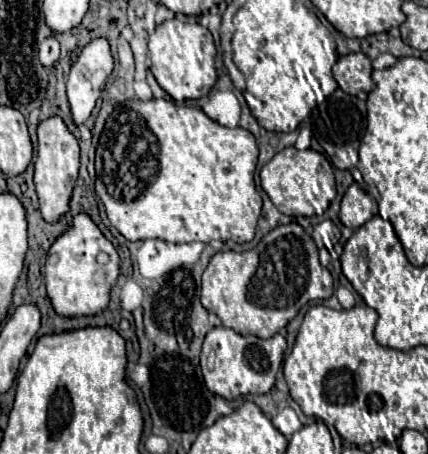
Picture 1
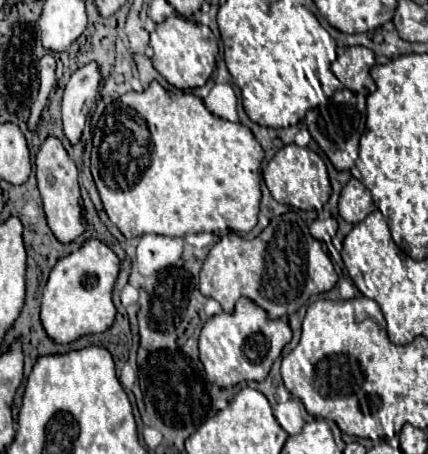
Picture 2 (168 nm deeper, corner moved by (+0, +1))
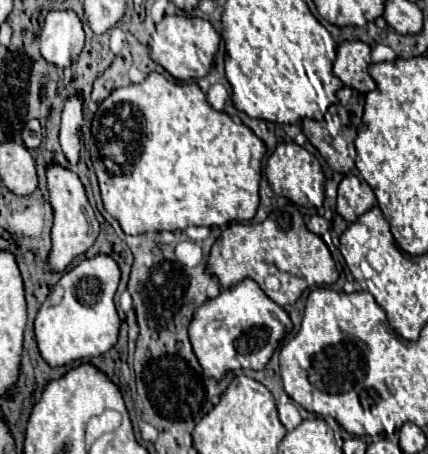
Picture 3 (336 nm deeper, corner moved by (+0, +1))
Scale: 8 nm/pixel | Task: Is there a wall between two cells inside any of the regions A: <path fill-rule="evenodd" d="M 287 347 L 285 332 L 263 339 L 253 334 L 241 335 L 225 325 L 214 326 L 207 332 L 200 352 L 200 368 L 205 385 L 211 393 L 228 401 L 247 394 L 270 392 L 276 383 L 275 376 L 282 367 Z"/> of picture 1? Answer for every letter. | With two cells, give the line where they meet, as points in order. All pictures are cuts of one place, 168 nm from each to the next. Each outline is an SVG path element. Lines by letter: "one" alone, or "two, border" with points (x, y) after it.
A: one

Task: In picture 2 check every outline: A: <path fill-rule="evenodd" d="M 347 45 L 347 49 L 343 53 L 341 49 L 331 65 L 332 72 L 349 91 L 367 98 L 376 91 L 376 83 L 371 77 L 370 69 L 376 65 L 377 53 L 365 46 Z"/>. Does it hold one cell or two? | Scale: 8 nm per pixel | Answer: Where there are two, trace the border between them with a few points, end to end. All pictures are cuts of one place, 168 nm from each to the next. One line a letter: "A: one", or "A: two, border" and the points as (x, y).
A: one

